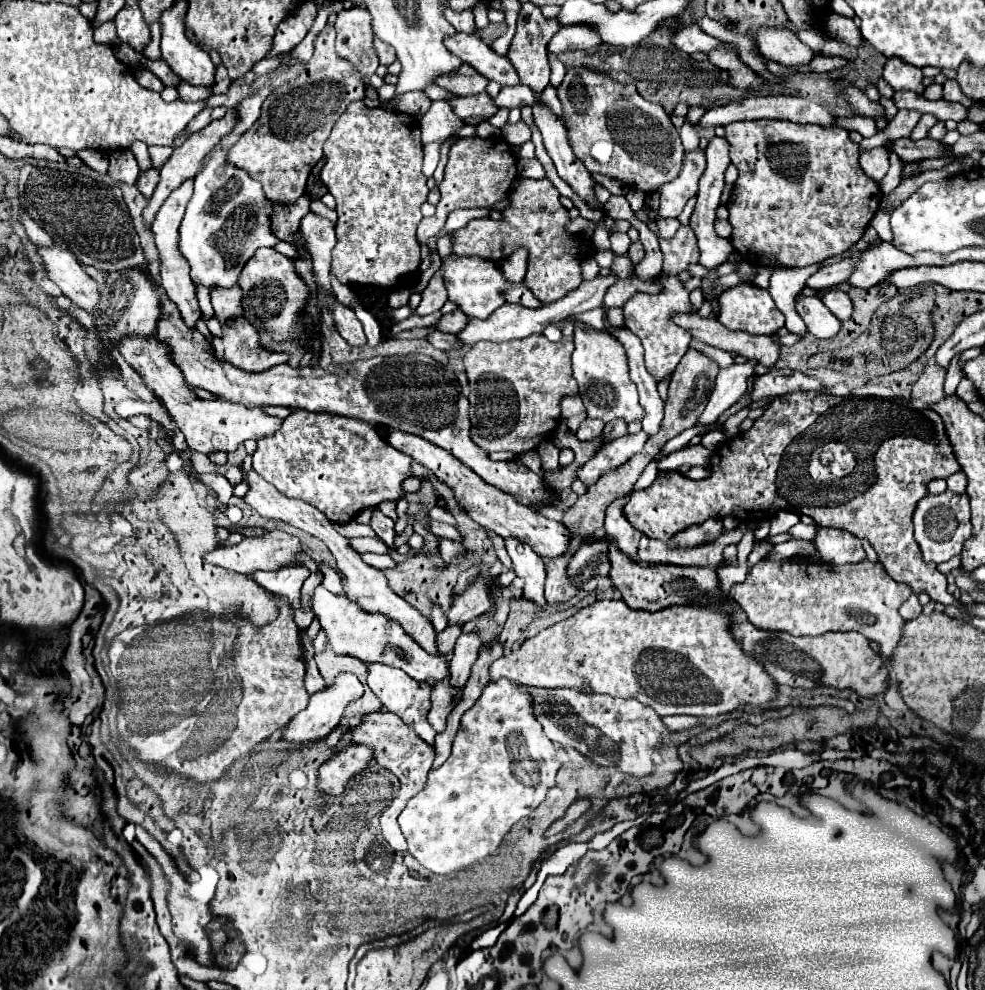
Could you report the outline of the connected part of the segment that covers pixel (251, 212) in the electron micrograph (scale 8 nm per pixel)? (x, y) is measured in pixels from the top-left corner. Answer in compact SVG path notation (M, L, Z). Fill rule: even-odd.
M283 53L281 63L277 67L283 69L283 73L275 75L277 71L271 71L255 79L253 87L257 89L257 93L243 99L235 107L239 115L237 129L229 137L225 137L221 145L205 159L203 171L195 177L195 193L189 199L185 217L179 227L179 251L191 267L193 285L203 285L207 289L235 287L239 285L239 273L243 265L253 257L253 253L259 247L271 247L279 243L279 239L273 237L271 233L271 225L269 225L271 203L267 201L261 183L253 181L247 173L241 173L241 169L233 169L233 165L225 161L225 153L237 141L237 137L241 137L241 133L245 133L245 129L249 129L259 119L261 105L271 93L271 89L297 77L305 69L305 63L293 63L287 67L289 61L291 61L289 53Z

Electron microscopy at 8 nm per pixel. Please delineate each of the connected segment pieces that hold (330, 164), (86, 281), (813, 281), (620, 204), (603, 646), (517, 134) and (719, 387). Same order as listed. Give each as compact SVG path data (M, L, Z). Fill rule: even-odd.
M355 101L335 123L329 139L325 141L325 165L321 181L337 199L337 245L333 249L333 275L343 285L375 285L395 287L399 279L413 273L421 263L419 241L415 237L421 221L419 207L427 201L427 177L421 171L423 143L419 123L407 113L385 111L381 107L369 109L363 101Z
M59 245L37 247L37 253L45 263L47 277L61 287L63 295L67 295L77 307L93 313L99 289L97 283L83 271L83 265L77 261L77 257Z
M859 255L851 257L851 259L845 259L841 263L835 263L835 265L827 265L827 267L821 267L817 273L813 273L809 279L807 279L807 287L815 289L815 291L823 291L823 289L829 289L833 285L839 285L845 281L845 277L849 277L849 265L853 265L853 261L857 261Z
M611 197L611 199L605 203L605 213L607 213L609 217L613 217L613 219L625 219L625 221L629 221L631 227L635 227L635 229L637 229L637 225L639 225L639 219L637 219L635 213L631 211L631 207L629 207L629 203L627 203L625 197Z
M754 531L744 534L737 544L738 563L735 567L717 569L719 587L723 599L711 607L705 605L671 605L657 613L633 611L623 601L597 601L573 617L541 631L537 637L527 639L517 651L511 651L507 657L497 659L491 669L491 681L507 677L513 683L527 687L573 687L577 681L589 681L595 693L605 693L611 697L635 697L647 707L655 709L661 717L665 715L695 715L695 717L713 717L725 715L731 711L743 709L743 705L767 707L769 701L777 697L777 683L763 669L763 665L743 651L741 639L731 633L735 621L735 599L733 587L747 577L747 559L755 542Z
M519 121L515 125L505 123L501 131L503 131L505 141L509 141L511 145L521 145L521 143L525 143L525 141L531 139L531 131L529 131L529 127L523 121Z
M747 361L743 365L731 365L731 367L725 367L725 369L719 367L713 393L707 401L705 411L701 413L701 417L697 421L699 427L715 423L723 411L733 407L745 395L747 377L753 375L755 365L757 365L755 361Z

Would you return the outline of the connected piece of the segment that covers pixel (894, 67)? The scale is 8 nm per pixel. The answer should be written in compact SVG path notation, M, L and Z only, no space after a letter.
M897 57L887 59L887 65L883 69L883 79L895 91L913 91L917 95L923 95L925 89L921 69L913 69L913 65L905 65L903 61L897 61Z

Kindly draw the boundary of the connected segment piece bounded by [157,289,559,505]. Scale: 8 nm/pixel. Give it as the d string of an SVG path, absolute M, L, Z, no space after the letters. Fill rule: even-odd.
M161 289L159 295L161 317L157 319L157 341L165 343L171 361L181 369L185 381L193 387L207 389L225 401L243 405L281 405L291 409L325 411L333 415L353 417L369 425L383 425L387 429L399 429L425 437L437 447L455 455L461 463L473 469L483 481L495 485L497 489L521 497L529 505L557 505L555 493L543 483L543 477L527 469L519 461L491 461L489 453L479 449L469 437L469 401L461 395L461 385L447 365L419 353L393 355L393 357L371 357L365 361L355 361L349 365L329 367L291 367L277 365L265 373L241 373L241 369L221 363L215 359L211 345L205 337L187 329L185 321L177 313L177 307ZM171 335L171 345L169 345Z

